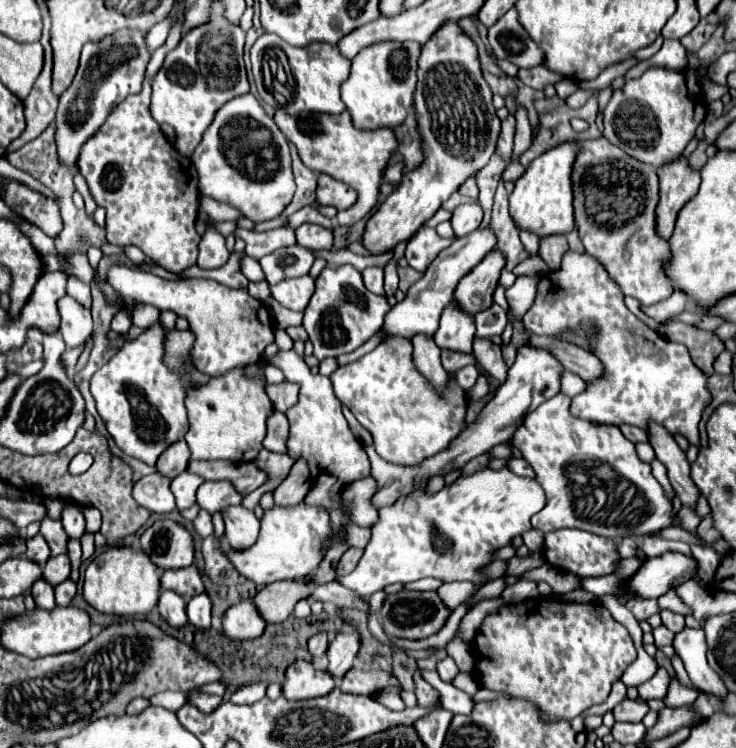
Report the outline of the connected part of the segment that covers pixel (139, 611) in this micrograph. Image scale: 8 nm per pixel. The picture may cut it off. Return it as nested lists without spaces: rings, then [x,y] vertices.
[[[111,547],[97,555],[85,569],[83,599],[99,613],[135,617],[147,615],[159,599],[159,573],[151,559],[131,547]]]

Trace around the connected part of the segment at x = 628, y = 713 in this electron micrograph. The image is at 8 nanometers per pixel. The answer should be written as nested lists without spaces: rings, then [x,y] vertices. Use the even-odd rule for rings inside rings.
[[[625,699],[613,709],[613,715],[617,721],[629,721],[629,723],[639,723],[647,713],[649,713],[647,703],[637,703],[631,699]]]

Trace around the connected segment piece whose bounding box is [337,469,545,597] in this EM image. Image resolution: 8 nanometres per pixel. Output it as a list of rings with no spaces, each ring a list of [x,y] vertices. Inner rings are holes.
[[[481,469],[469,477],[459,477],[453,485],[443,487],[435,495],[427,495],[425,489],[417,489],[407,497],[401,497],[391,507],[379,509],[379,521],[371,527],[373,535],[369,545],[365,547],[365,553],[359,561],[359,565],[345,577],[337,577],[341,585],[355,591],[361,597],[371,597],[375,591],[385,589],[391,583],[411,583],[423,577],[437,577],[445,583],[449,581],[473,581],[473,583],[485,583],[487,579],[477,573],[479,567],[487,565],[489,553],[509,545],[509,541],[515,535],[521,535],[531,529],[531,515],[537,513],[545,505],[545,493],[537,485],[535,479],[519,477],[511,473],[509,469]],[[437,539],[441,539],[445,545],[437,547]]]

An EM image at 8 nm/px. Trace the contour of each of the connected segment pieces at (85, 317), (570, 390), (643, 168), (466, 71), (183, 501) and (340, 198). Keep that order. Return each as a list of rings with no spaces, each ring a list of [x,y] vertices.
[[[65,295],[59,303],[59,313],[61,313],[61,327],[59,333],[63,335],[63,341],[69,349],[79,347],[81,343],[87,341],[87,337],[93,331],[93,321],[91,321],[91,311],[85,309],[81,303],[77,303],[73,297]]]
[[[564,371],[561,376],[561,392],[573,398],[585,390],[586,383],[576,374]]]
[[[605,137],[577,139],[575,143],[579,149],[571,173],[573,207],[575,225],[585,251],[597,257],[607,273],[621,285],[623,293],[639,299],[641,305],[653,305],[667,299],[673,293],[673,285],[663,273],[663,261],[669,257],[669,243],[661,241],[657,229],[653,229],[653,221],[657,219],[657,171],[653,165],[645,165],[643,161],[621,153],[621,149],[605,141]]]
[[[445,23],[423,45],[417,77],[419,77],[419,81],[417,81],[417,91],[415,91],[415,107],[417,107],[419,131],[421,131],[421,137],[423,137],[425,161],[419,169],[403,175],[401,185],[379,205],[379,209],[367,221],[361,243],[371,255],[381,255],[381,253],[393,251],[397,243],[409,241],[417,233],[417,229],[429,217],[433,217],[433,213],[441,207],[441,203],[447,201],[449,195],[459,189],[459,185],[467,177],[471,177],[475,171],[479,171],[483,165],[487,165],[489,157],[497,149],[499,117],[495,115],[495,107],[491,103],[491,89],[481,75],[475,43],[467,35],[461,33],[457,23]]]
[[[184,474],[173,479],[170,489],[175,493],[177,509],[189,509],[195,503],[196,491],[204,481],[201,476]]]
[[[319,175],[317,179],[317,203],[319,205],[333,205],[339,211],[347,209],[355,203],[357,193],[345,183],[339,183],[337,179],[329,175]]]

